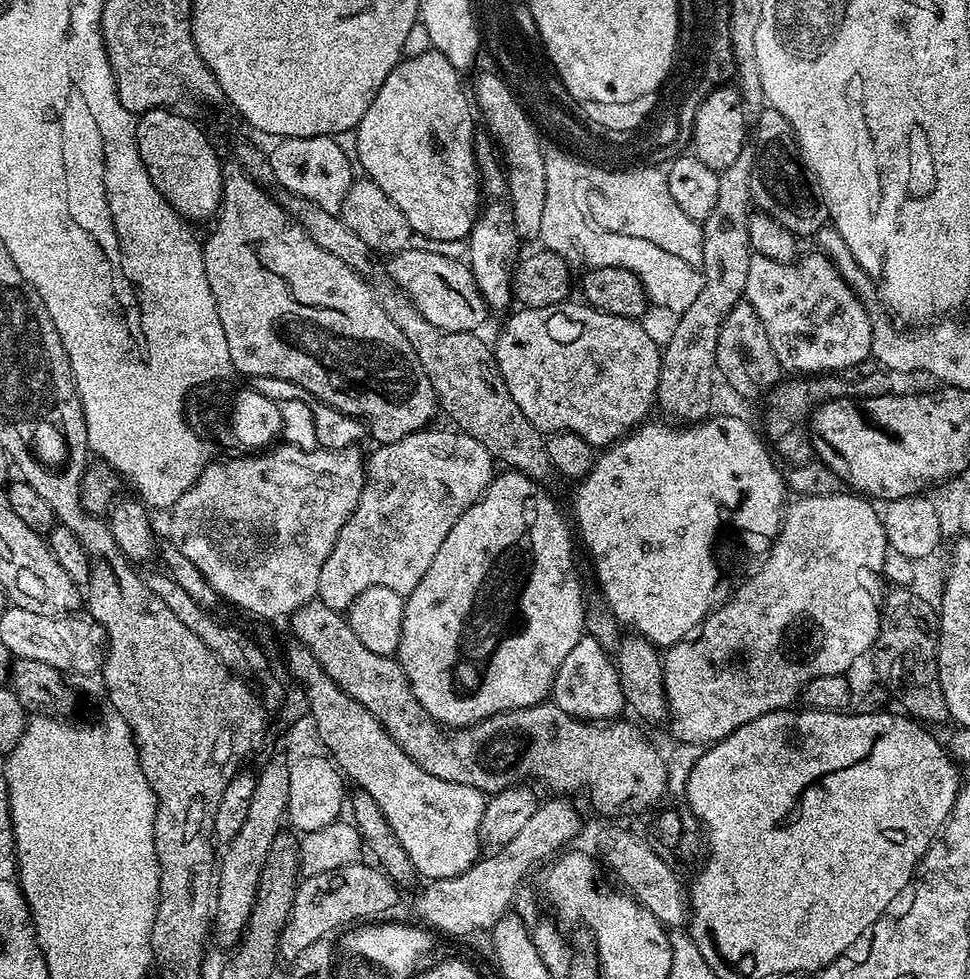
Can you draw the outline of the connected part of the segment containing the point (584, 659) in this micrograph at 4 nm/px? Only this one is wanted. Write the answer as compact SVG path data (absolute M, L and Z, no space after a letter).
M587 634L581 636L574 650L566 654L562 666L558 666L558 674L552 683L550 696L558 707L566 710L566 714L570 714L576 720L611 722L626 708L613 657L604 652L602 646L598 646L594 637Z

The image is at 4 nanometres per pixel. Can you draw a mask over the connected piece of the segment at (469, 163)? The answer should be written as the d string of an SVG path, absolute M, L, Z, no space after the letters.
M433 50L426 54L418 54L418 58L401 59L396 68L390 70L386 82L382 82L378 94L374 94L370 106L366 106L366 114L362 114L359 124L355 127L357 134L356 160L358 161L359 167L360 164L364 167L363 175L380 186L383 193L390 198L391 202L402 210L402 214L406 216L413 233L417 237L423 238L424 240L458 240L464 242L467 241L468 236L471 234L472 224L475 223L480 213L482 203L481 185L478 183L475 152L474 146L472 145L474 131L472 119L474 119L474 113L468 103L466 94L461 93L458 77L454 75L453 67L450 66L450 62L441 52Z

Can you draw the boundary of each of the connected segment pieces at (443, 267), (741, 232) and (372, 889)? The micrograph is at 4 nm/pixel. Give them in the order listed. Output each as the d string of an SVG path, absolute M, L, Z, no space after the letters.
M409 246L387 261L388 277L414 302L414 306L443 332L476 332L490 316L484 297L475 284L474 274L463 259L455 260L437 252L427 252L423 246Z
M745 146L742 154L726 170L722 170L718 178L718 202L714 210L702 222L702 266L704 267L704 289L686 311L679 313L679 320L674 328L668 344L663 345L660 357L660 381L656 391L656 404L665 412L665 417L676 422L699 422L709 415L708 407L712 404L712 376L716 372L716 351L718 350L718 330L730 314L734 305L744 300L746 290L746 274L750 274L750 258L753 256L748 233L748 218L752 195L750 194L750 178L752 167L756 161L756 149Z
M366 862L336 868L318 875L303 877L297 884L291 918L283 928L280 939L281 957L295 961L316 941L325 939L332 930L342 924L359 920L370 920L387 914L398 902L399 887L376 866L370 868Z

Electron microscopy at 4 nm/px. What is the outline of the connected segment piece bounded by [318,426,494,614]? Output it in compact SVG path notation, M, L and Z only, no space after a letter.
M436 427L415 432L393 444L379 445L377 452L367 457L366 479L358 506L346 526L342 526L334 550L330 550L326 566L322 566L318 598L330 606L330 610L347 613L358 594L370 590L370 586L386 586L386 590L401 594L414 591L418 582L422 582L422 574L430 570L430 562L434 562L434 554L438 554L442 542L446 542L446 534L450 534L454 522L458 522L492 484L494 461L486 446L459 430L443 432Z

